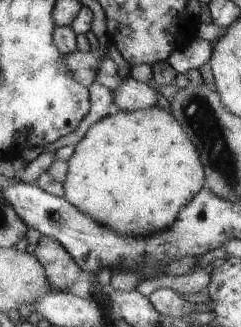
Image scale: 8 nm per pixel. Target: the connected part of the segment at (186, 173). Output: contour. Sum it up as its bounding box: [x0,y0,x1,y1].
[63,105,205,237]

